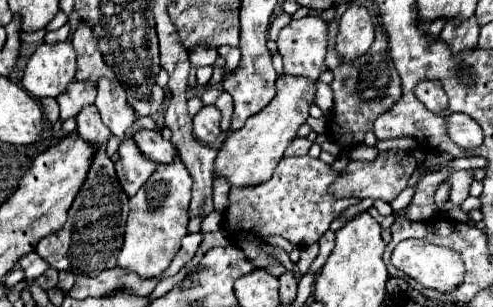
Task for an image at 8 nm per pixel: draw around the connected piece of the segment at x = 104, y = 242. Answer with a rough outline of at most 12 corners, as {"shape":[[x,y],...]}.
{"shape":[[95,105],[77,133],[97,147],[65,225],[35,251],[57,271],[117,265],[129,197]]}

